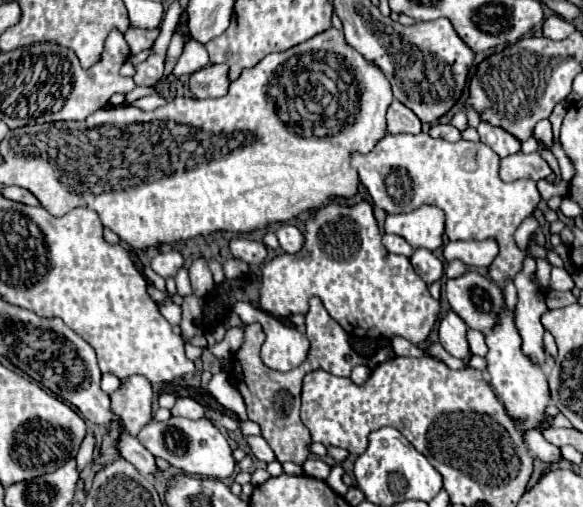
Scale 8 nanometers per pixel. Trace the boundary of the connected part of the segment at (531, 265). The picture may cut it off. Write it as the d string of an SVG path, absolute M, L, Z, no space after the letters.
M532 256L524 258L524 268L514 276L514 284L518 290L518 306L514 312L514 320L518 332L522 336L522 350L534 362L544 364L544 350L542 350L542 336L544 326L540 324L540 316L548 310L544 302L544 294L538 290L536 282L536 260Z

